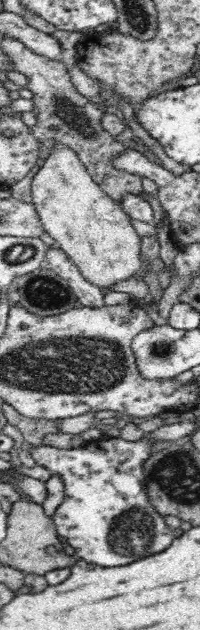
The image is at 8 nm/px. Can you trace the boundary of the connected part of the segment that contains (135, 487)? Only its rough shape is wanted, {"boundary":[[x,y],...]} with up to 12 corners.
{"boundary":[[158,439],[28,445],[57,475],[74,555],[118,567],[170,547],[147,494]]}

